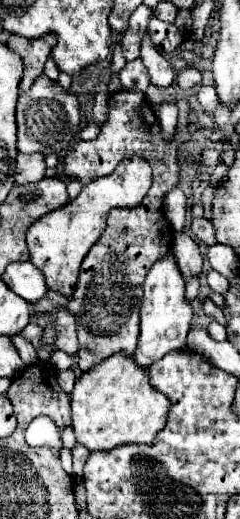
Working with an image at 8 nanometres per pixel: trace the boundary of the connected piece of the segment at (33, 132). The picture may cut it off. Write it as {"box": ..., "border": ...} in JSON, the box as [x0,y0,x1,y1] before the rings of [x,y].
{"box":[16,76,80,154],"border":[[[38,76],[34,86],[28,92],[20,92],[16,106],[16,124],[18,124],[18,152],[24,154],[58,154],[66,150],[76,134],[80,132],[80,108],[76,94],[66,92],[48,76]]]}

